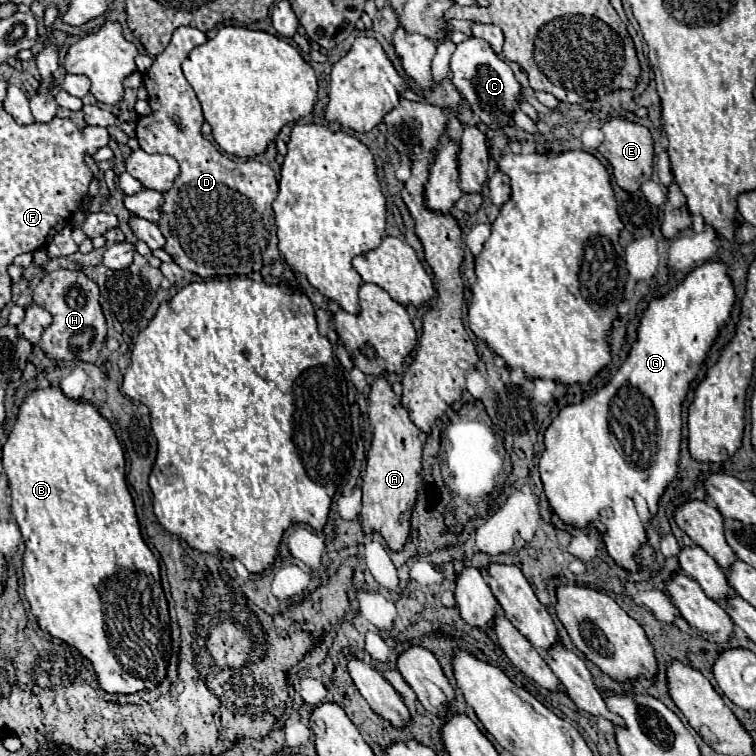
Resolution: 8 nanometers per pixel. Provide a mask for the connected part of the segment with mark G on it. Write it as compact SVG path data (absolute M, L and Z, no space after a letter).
M707 262L695 268L673 292L653 300L647 306L637 330L637 340L613 380L595 396L585 398L581 404L565 406L545 430L545 452L539 458L539 474L549 506L565 524L573 528L583 530L595 526L605 542L607 554L623 570L639 570L635 554L647 542L647 522L639 518L633 496L641 494L647 502L649 514L657 514L659 498L677 474L683 400L687 396L689 384L705 364L719 330L729 322L733 304L735 290L723 262Z

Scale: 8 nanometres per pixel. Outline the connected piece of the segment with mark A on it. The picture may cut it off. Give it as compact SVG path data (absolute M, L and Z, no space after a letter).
M377 378L369 394L369 422L373 426L373 442L367 452L363 474L363 510L359 514L365 534L377 532L393 552L399 552L409 536L411 512L421 482L421 430L411 422L409 412L401 406L401 398L393 394L385 378Z

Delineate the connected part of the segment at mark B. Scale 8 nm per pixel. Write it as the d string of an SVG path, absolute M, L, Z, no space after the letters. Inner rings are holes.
M41 388L31 392L23 406L19 408L19 416L15 422L13 432L7 438L7 444L3 446L3 468L9 478L11 488L11 512L17 520L17 526L23 534L25 552L23 552L23 574L25 574L25 598L31 606L31 612L39 624L39 628L53 638L59 638L67 642L69 646L77 648L83 658L87 658L97 674L97 684L101 690L109 694L135 694L141 690L147 690L147 682L159 684L167 676L167 666L171 658L171 620L169 620L169 608L167 598L161 588L161 572L159 562L149 550L149 546L141 538L133 498L129 494L127 482L125 482L125 456L121 450L119 440L115 438L113 428L109 422L97 412L97 408L89 402L75 402L61 394L59 388Z

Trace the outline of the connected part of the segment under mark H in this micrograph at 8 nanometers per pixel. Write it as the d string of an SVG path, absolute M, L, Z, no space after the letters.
M57 270L41 278L33 292L33 304L45 308L53 316L53 324L41 336L41 350L49 360L81 360L95 362L105 336L107 324L99 306L99 288L81 270Z

